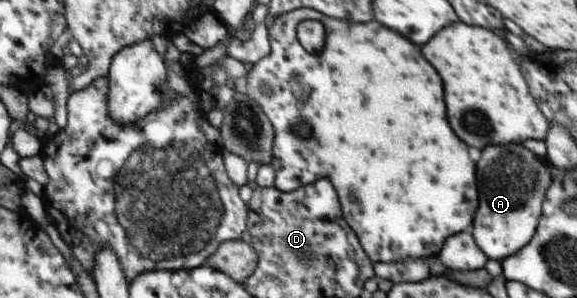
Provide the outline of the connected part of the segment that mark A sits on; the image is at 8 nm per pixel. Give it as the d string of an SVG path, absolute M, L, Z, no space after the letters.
M516 142L504 148L490 146L482 150L478 168L480 210L474 216L470 233L488 259L502 260L512 256L532 240L538 227L538 216L530 218L530 214L526 216L522 210L530 198L536 198L536 192L546 195L546 189L552 183L550 169L552 165L546 157L538 156Z

